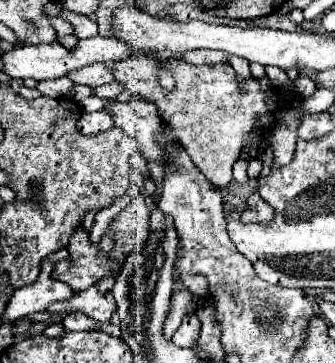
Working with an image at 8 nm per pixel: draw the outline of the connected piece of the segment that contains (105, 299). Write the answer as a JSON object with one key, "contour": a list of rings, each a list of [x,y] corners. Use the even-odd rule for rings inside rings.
{"contour":[[[95,283],[95,285],[91,285],[89,289],[85,289],[83,293],[75,295],[69,301],[52,303],[47,308],[47,311],[50,313],[64,311],[71,313],[77,311],[79,313],[85,313],[91,319],[109,323],[111,321],[111,315],[115,311],[115,301],[110,293],[99,293],[97,283]]]}

